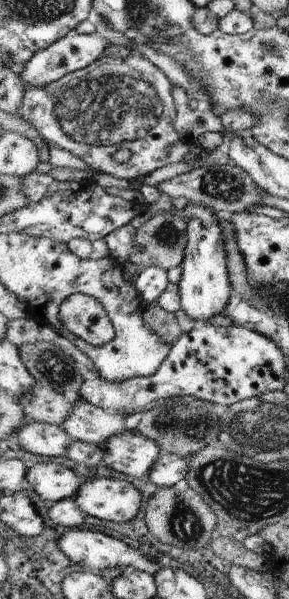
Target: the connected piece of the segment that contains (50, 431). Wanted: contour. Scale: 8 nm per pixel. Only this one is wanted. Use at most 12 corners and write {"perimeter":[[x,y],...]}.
{"perimeter":[[28,420],[21,446],[67,457],[73,438],[60,425]]}

